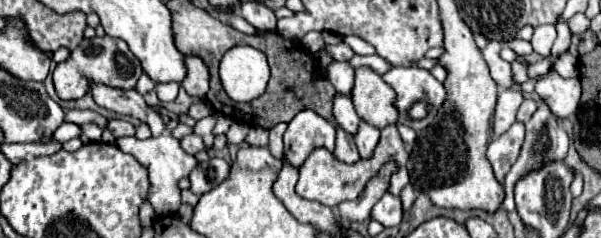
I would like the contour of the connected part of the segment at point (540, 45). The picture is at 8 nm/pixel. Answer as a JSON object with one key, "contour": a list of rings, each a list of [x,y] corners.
{"contour":[[[540,25],[534,29],[534,37],[530,43],[536,53],[540,53],[542,57],[548,57],[548,51],[552,49],[554,39],[556,39],[556,27],[554,25]]]}

